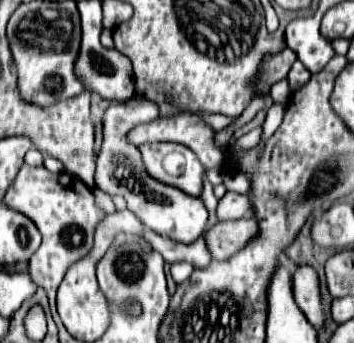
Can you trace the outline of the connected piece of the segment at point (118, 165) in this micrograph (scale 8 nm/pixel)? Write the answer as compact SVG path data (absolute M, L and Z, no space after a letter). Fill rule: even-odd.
M132 98L128 104L120 106L110 106L104 116L102 116L102 148L96 158L98 168L96 168L96 186L108 194L118 194L126 200L128 210L138 216L138 220L162 234L168 236L176 242L190 244L198 240L206 228L208 220L208 210L200 198L188 196L170 184L160 184L158 180L152 180L144 168L142 156L138 146L130 144L126 140L128 132L140 124L148 124L158 118L158 108L154 102L146 98Z

